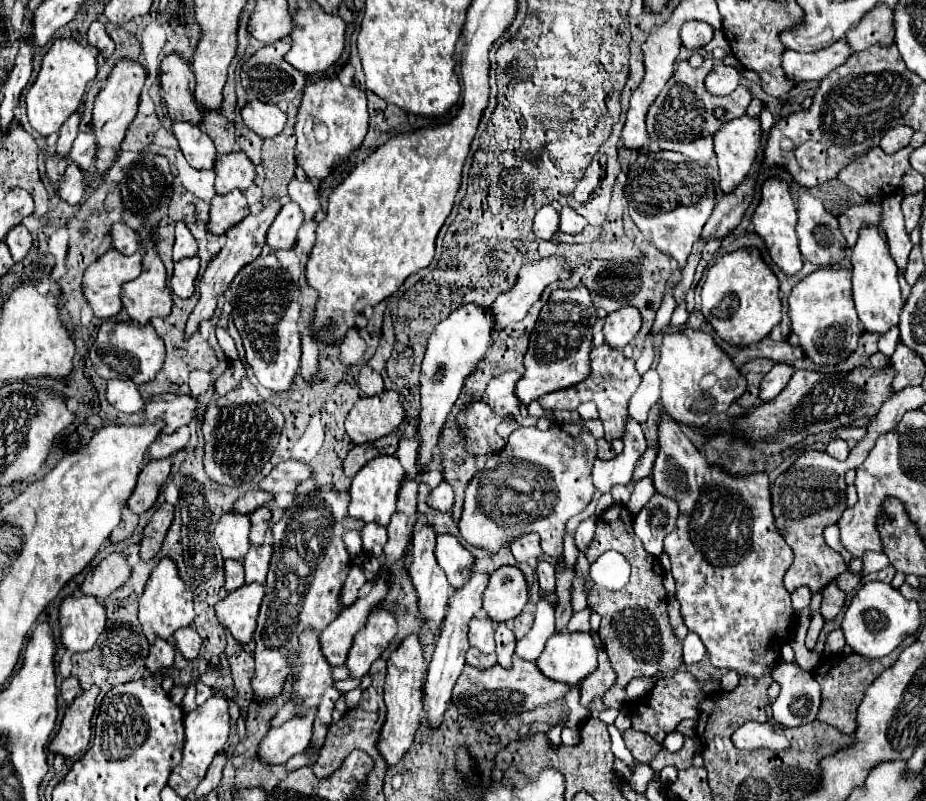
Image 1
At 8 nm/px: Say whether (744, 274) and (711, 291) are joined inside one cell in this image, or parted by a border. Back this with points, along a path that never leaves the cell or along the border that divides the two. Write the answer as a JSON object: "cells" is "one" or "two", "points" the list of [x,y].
{"cells":"one","points":[[731,279]]}

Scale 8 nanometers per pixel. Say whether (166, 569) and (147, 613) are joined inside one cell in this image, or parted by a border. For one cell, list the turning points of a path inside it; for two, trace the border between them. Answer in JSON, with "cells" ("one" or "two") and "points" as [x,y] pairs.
{"cells":"one","points":[[157,606]]}

